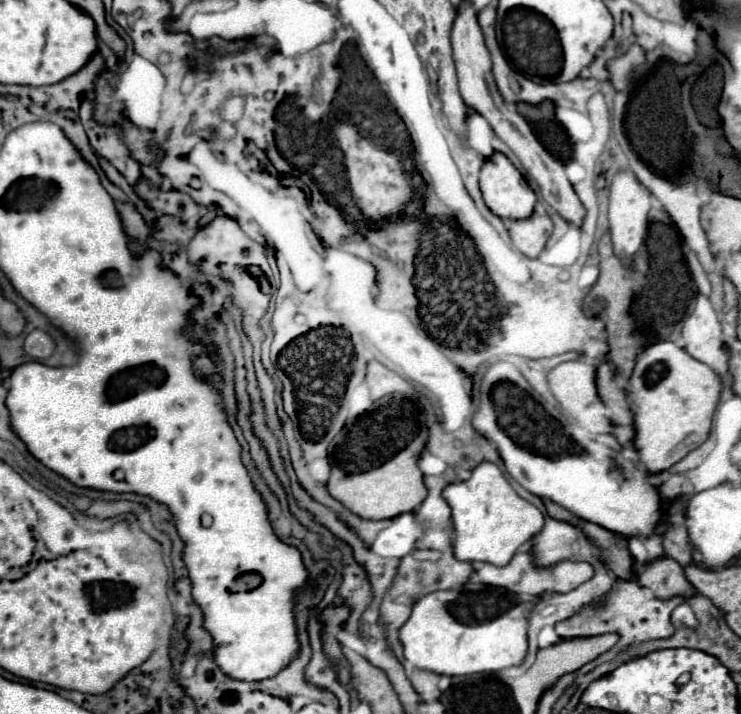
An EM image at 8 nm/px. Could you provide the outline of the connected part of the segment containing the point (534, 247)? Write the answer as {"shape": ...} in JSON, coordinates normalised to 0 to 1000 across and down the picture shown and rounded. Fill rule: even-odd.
{"shape":[[[719,300],[711,308],[695,308],[687,314],[687,328],[695,347],[714,361],[725,361],[733,353],[744,325],[746,314],[738,300],[735,303]]]}

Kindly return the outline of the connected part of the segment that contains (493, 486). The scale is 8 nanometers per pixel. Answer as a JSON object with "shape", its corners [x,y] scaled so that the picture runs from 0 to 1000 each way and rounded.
{"shape":[[[649,647],[638,658],[633,672],[603,681],[598,686],[598,695],[611,717],[611,768],[614,782],[619,784],[649,784],[668,793],[684,793],[700,765],[706,765],[733,742],[735,728],[730,714],[706,700],[682,672],[673,653],[665,647]]]}

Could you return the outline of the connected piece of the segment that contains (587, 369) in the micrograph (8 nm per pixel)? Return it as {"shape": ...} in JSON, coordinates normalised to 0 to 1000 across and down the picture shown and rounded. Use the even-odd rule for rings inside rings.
{"shape":[[[773,504],[773,507],[760,507],[749,513],[741,527],[738,538],[752,557],[752,563],[760,569],[760,574],[773,583],[787,599],[792,599],[800,608],[825,608],[827,605],[827,591],[814,574],[811,555],[806,552],[806,513],[787,507],[787,504]]]}

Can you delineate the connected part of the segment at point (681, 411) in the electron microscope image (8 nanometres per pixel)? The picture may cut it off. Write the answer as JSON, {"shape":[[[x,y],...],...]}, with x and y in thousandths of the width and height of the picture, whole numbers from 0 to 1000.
{"shape":[[[887,479],[862,496],[849,549],[860,599],[857,627],[873,658],[903,658],[957,613],[973,546],[973,527],[908,479]]]}

